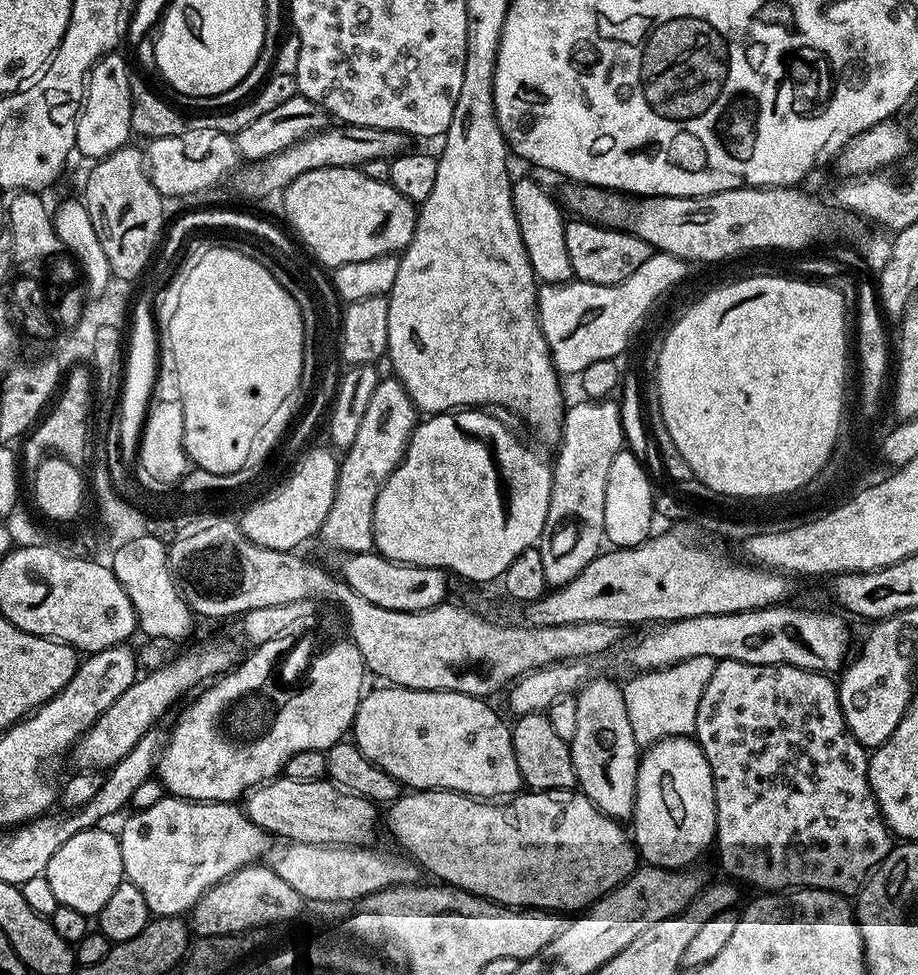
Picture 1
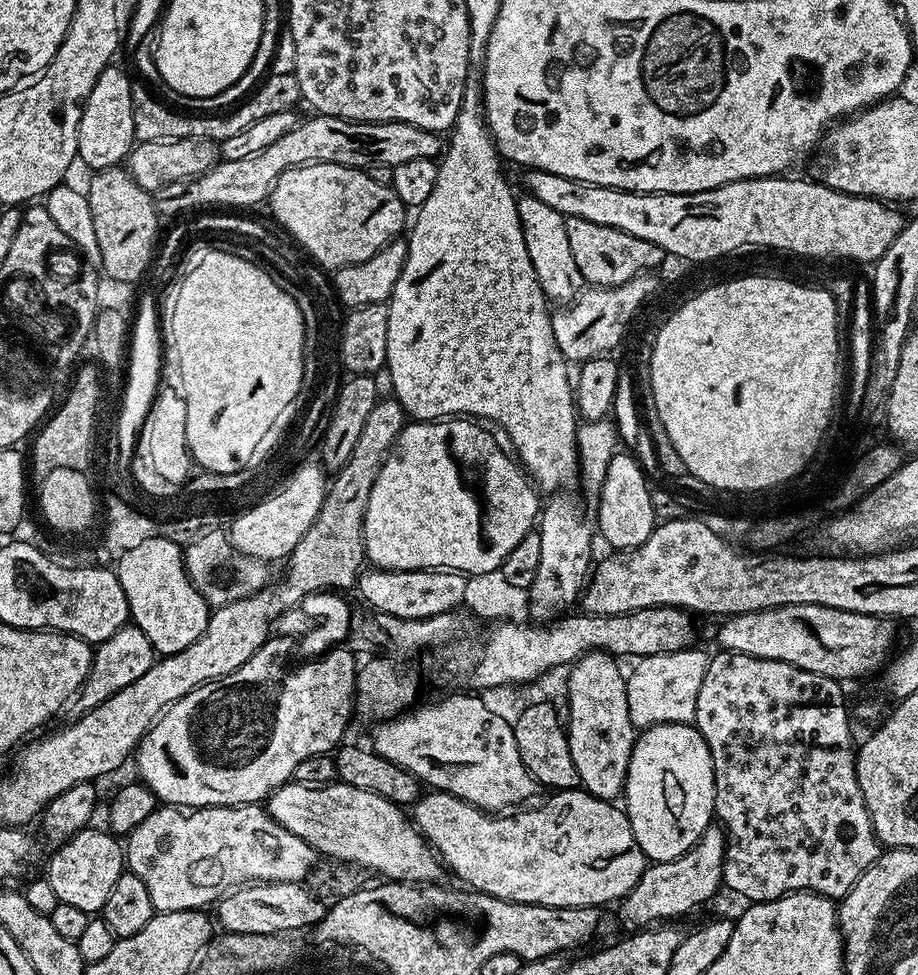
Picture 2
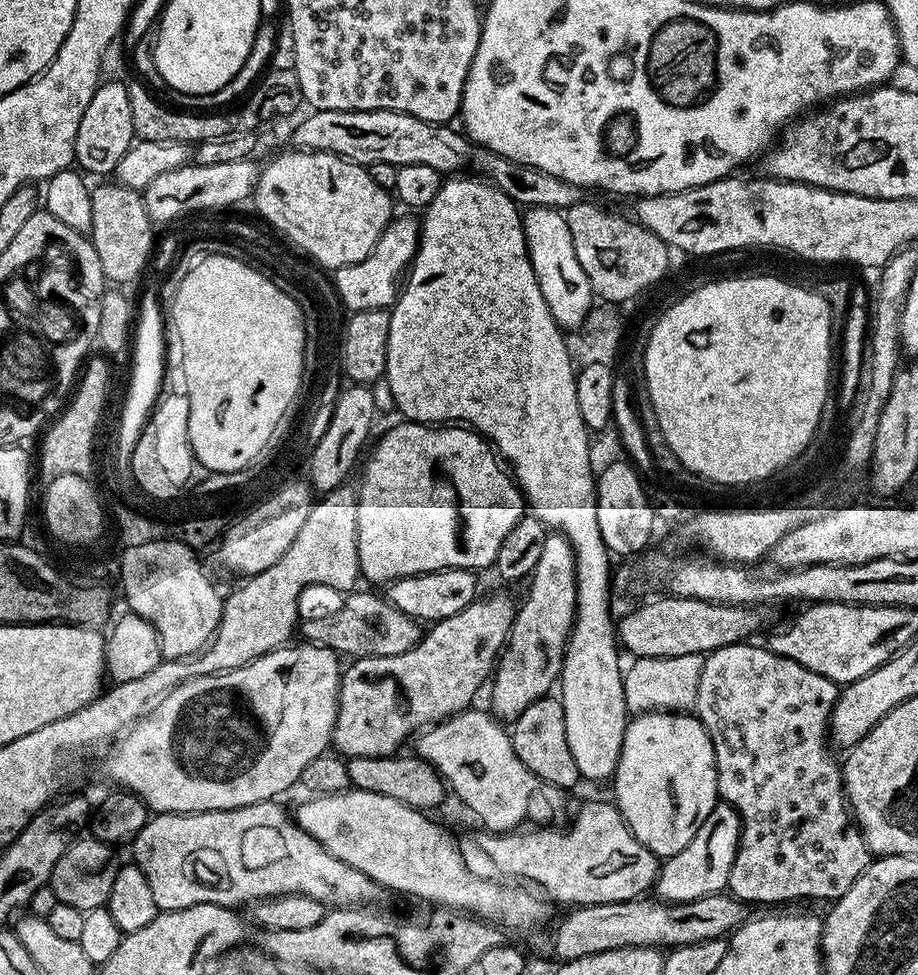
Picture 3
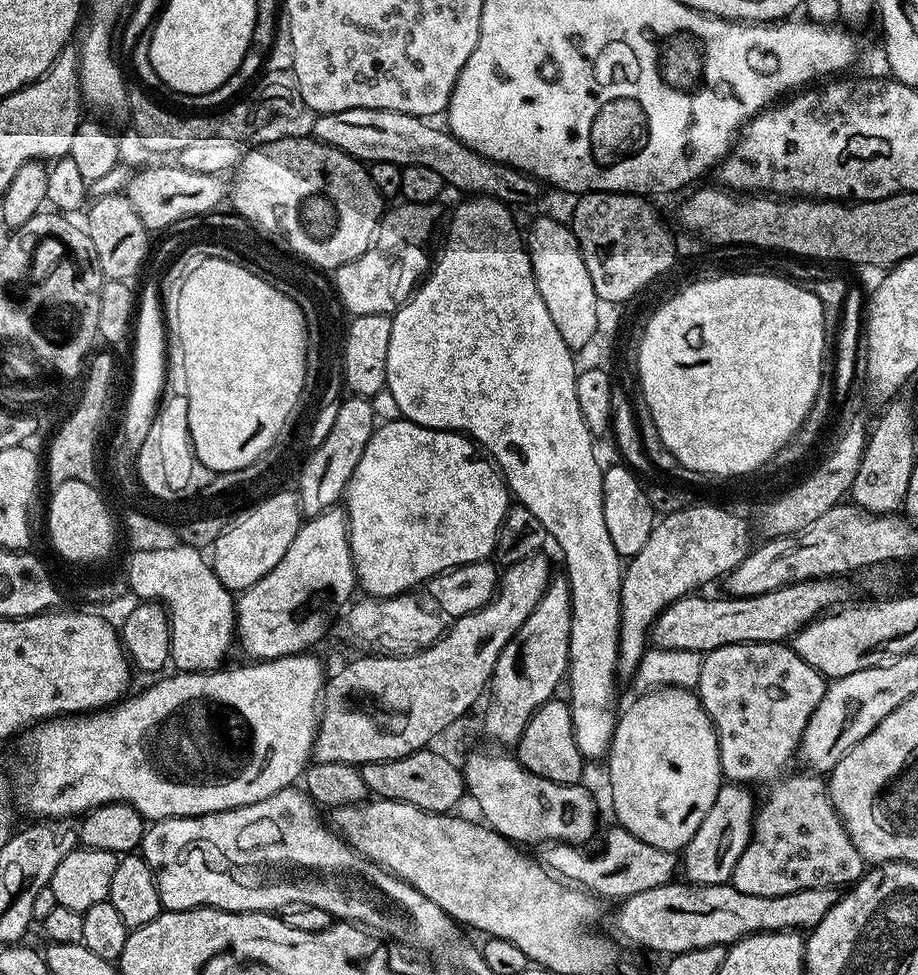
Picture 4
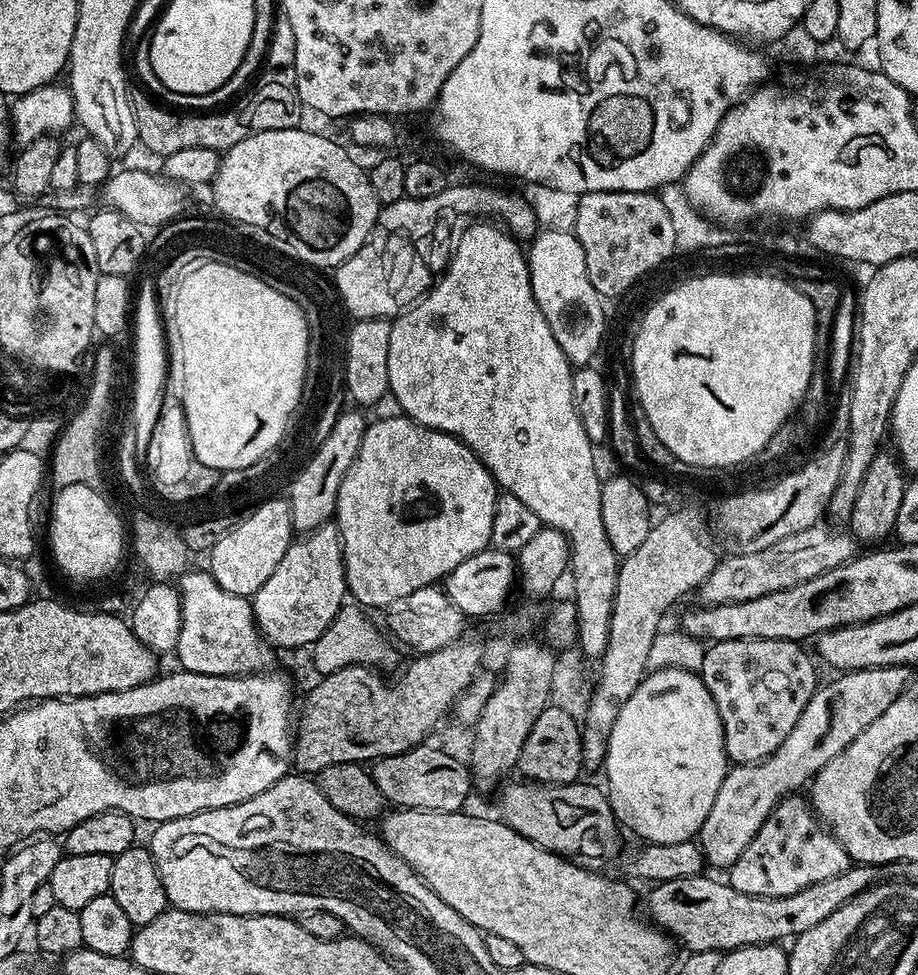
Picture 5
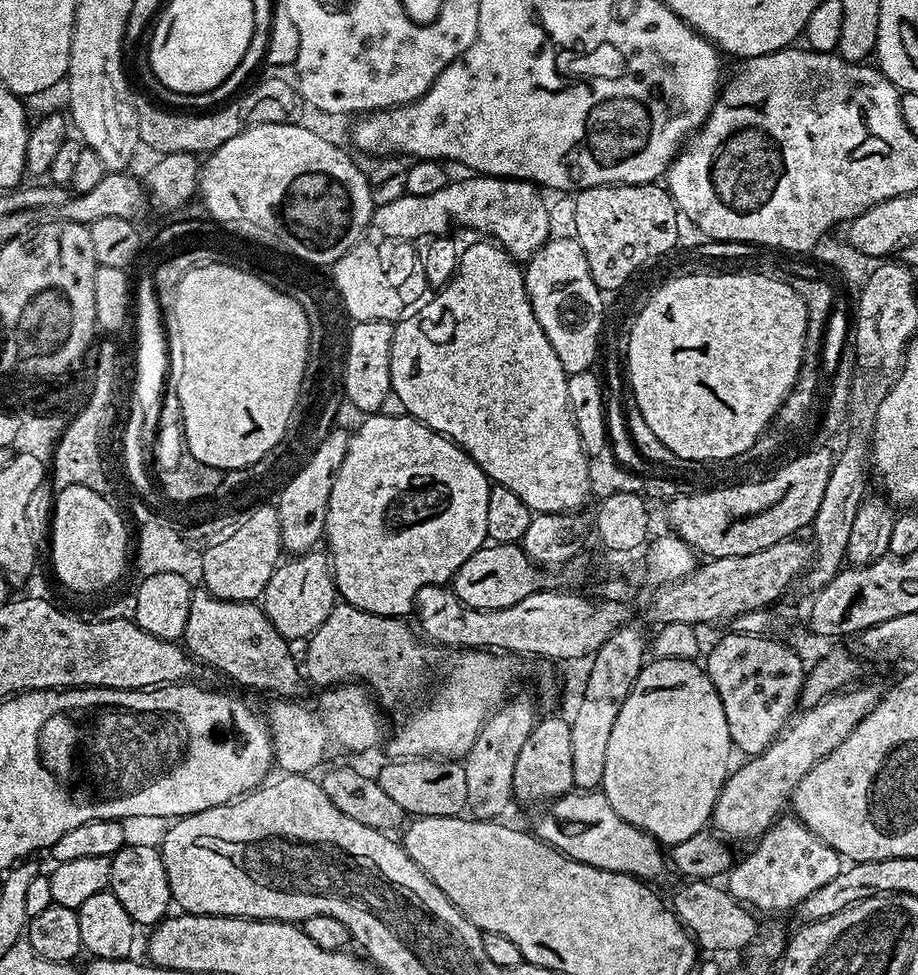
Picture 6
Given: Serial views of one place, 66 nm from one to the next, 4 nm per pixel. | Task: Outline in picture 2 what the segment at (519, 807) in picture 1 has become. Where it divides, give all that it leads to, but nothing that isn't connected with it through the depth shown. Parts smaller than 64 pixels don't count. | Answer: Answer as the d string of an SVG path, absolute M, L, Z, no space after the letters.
M583 787L561 788L559 790L553 791L549 796L552 797L550 797L549 800L545 802L545 804L540 804L537 806L537 808L525 807L523 810L520 810L525 810L525 812L520 812L517 814L516 817L512 817L508 816L512 814L489 814L485 812L482 808L476 808L473 806L473 804L468 804L464 800L460 800L456 796L451 796L449 792L437 792L435 790L432 790L429 791L427 794L421 795L420 799L417 800L415 804L411 805L410 819L412 823L416 825L416 829L418 829L418 831L423 834L425 840L428 841L433 853L435 853L435 855L439 857L439 859L443 861L443 863L446 865L447 871L449 868L449 870L452 871L458 879L465 880L465 882L468 883L465 885L467 885L469 889L475 890L477 892L484 892L487 896L497 896L500 900L511 900L513 904L541 904L542 906L550 906L551 908L595 908L597 906L605 906L604 904L610 903L611 900L613 900L613 902L619 902L623 900L630 890L634 890L636 888L638 878L642 878L642 874L644 873L646 867L646 857L644 851L636 844L636 839L634 838L634 830L632 829L632 827L630 826L630 822L628 821L627 812L624 811L623 807L617 806L615 803L613 803L613 801L603 800L602 798L598 798L597 796L590 795L588 792L584 791Z

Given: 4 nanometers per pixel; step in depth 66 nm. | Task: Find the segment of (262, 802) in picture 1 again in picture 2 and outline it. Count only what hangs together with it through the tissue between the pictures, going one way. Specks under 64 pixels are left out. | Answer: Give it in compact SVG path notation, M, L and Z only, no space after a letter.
M289 782L276 789L266 801L268 813L278 822L278 826L286 826L290 834L298 834L302 842L306 842L321 857L333 856L345 865L357 864L360 868L369 868L377 872L377 877L387 878L392 882L436 882L442 872L442 864L434 855L423 834L406 815L399 804L390 802L378 794L370 794L370 790L358 790L358 786L350 786L333 782L321 788L312 788L308 784Z

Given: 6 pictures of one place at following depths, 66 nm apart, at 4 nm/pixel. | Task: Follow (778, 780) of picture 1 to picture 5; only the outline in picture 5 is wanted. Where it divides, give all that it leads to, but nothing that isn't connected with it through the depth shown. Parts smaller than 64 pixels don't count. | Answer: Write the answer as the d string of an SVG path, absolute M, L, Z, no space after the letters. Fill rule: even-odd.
M758 638L757 640L718 640L709 643L704 649L699 675L718 706L718 718L724 731L724 749L729 761L737 764L757 764L776 752L778 746L794 730L806 702L816 692L816 668L810 657L804 653L805 645L795 640L775 640ZM800 794L785 796L780 805L766 818L766 822L762 822L750 846L746 846L746 850L742 850L742 854L734 861L732 867L727 869L726 883L730 887L742 890L742 894L782 898L786 894L798 894L798 890L806 890L806 886L814 886L814 882L822 882L822 878L834 878L834 874L842 874L842 870L850 867L844 847L820 823L820 818L813 812L811 803L802 797Z

